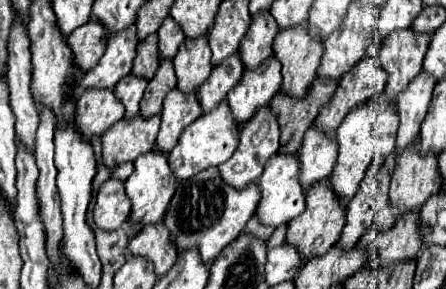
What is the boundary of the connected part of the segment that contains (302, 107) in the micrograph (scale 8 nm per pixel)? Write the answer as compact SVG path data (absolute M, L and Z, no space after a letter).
M317 80L313 82L313 88L309 90L309 96L305 100L289 100L285 92L279 90L277 98L269 104L271 110L279 116L281 126L281 148L279 152L295 154L301 148L305 130L313 124L319 110L325 106L327 100L331 100L337 84L333 80Z

